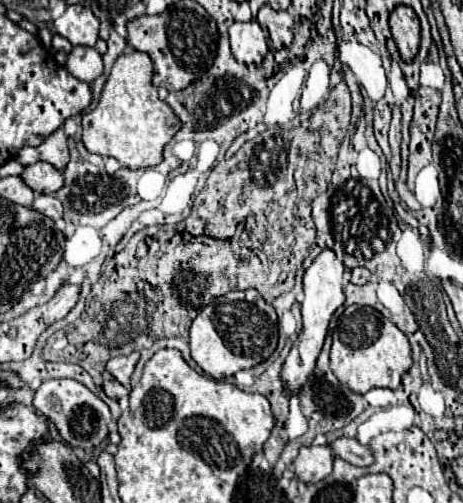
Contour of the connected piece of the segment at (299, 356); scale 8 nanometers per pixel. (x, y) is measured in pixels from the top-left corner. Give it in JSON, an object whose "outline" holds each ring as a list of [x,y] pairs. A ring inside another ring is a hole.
{"outline":[[[323,249],[319,253],[319,257],[307,267],[307,271],[303,275],[303,293],[305,293],[305,299],[301,303],[303,329],[301,329],[297,341],[293,343],[293,347],[291,347],[291,351],[289,351],[287,359],[285,359],[283,371],[281,371],[281,379],[285,383],[287,395],[299,393],[301,387],[307,383],[307,379],[311,377],[311,373],[315,369],[315,361],[317,361],[317,355],[319,355],[319,351],[323,347],[323,339],[325,339],[325,333],[327,333],[331,315],[345,301],[345,293],[343,293],[343,271],[345,271],[345,267],[343,267],[343,263],[339,263],[335,251]]]}

